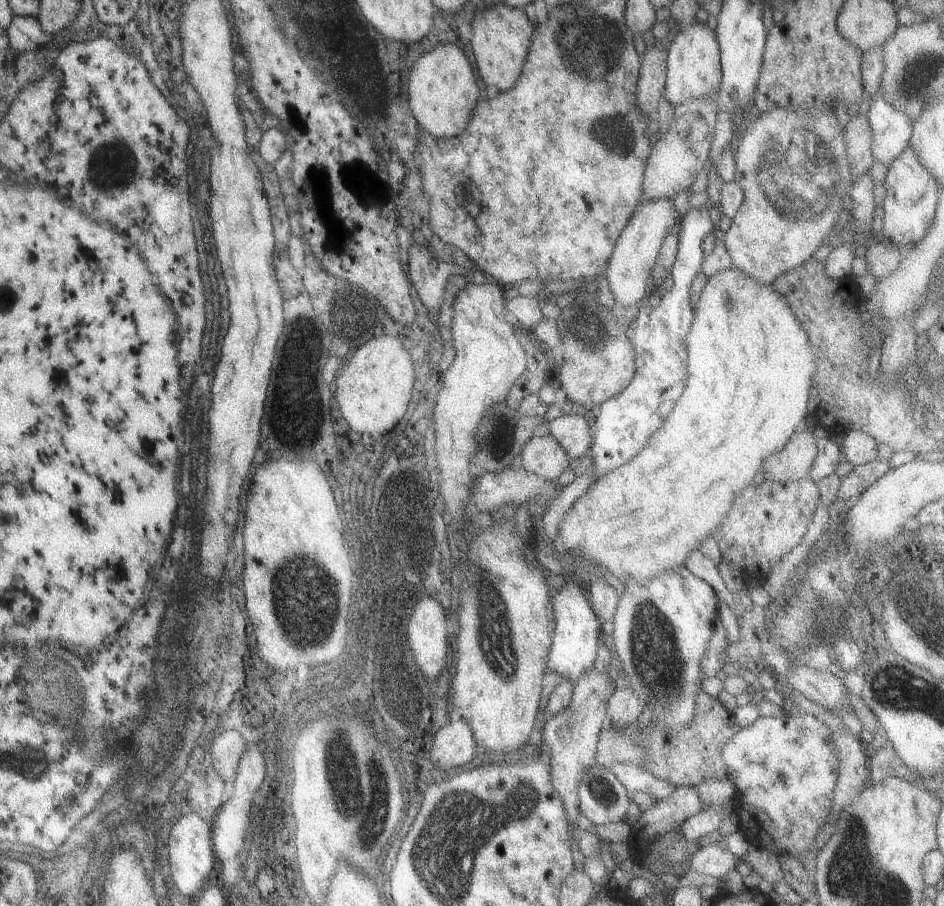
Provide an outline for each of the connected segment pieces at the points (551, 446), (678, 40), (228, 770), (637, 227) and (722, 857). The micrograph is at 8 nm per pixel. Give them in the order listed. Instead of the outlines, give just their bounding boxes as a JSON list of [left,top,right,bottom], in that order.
[[519,435,569,480],[662,22,720,108],[209,730,245,785],[601,198,678,311],[688,843,736,880]]

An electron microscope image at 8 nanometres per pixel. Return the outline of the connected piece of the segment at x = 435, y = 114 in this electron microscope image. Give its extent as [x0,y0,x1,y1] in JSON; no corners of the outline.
[409,44,477,141]

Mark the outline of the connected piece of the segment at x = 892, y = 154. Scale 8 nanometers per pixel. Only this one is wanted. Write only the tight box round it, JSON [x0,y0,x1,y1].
[866,90,911,166]

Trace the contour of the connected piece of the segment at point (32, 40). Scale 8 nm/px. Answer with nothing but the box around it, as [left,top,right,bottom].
[4,16,53,53]

